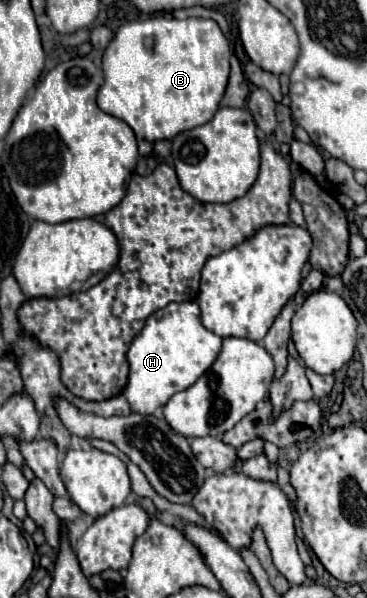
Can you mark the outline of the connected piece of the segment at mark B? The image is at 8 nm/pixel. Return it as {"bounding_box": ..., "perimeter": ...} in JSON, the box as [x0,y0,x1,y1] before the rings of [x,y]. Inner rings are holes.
{"bounding_box":[97,16,229,142],"perimeter":[[[153,16],[123,24],[103,54],[105,82],[97,104],[127,122],[137,140],[157,142],[207,124],[219,110],[229,80],[229,44],[215,20]]]}

